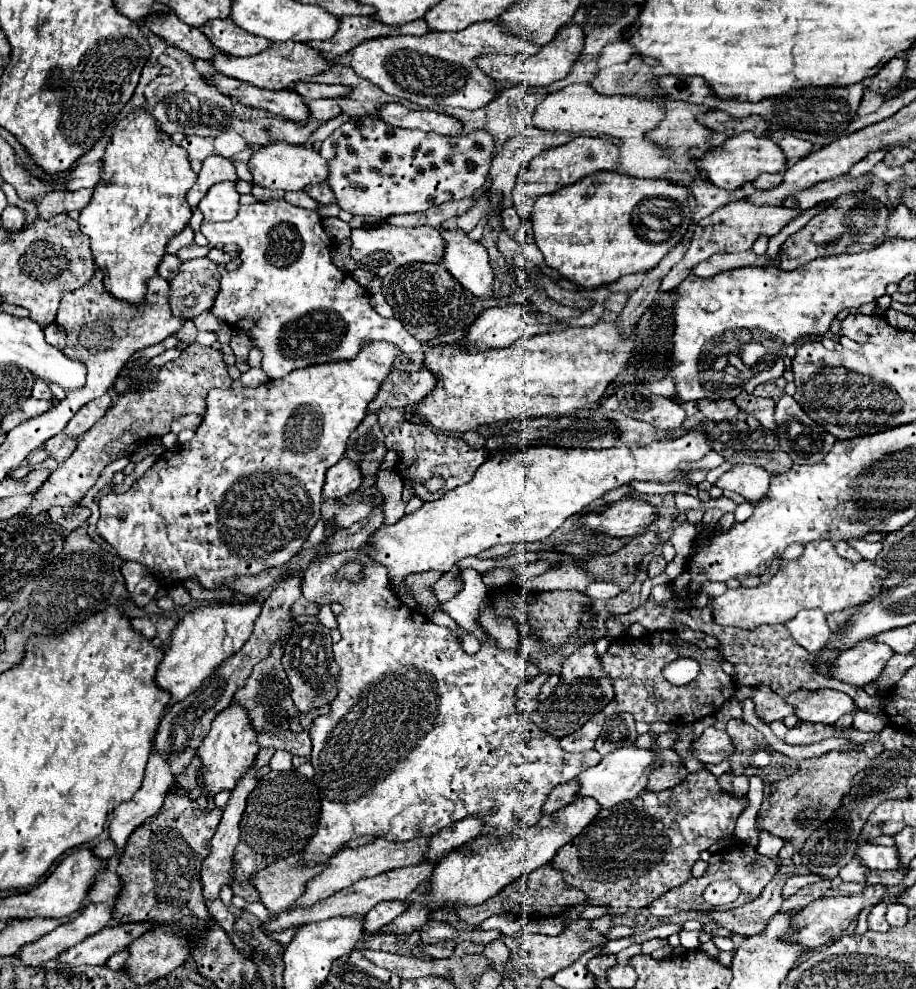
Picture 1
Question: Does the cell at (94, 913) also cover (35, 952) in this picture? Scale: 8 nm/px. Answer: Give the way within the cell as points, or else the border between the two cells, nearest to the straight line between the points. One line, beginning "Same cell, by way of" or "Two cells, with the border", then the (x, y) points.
Same cell, by way of (66, 936)

